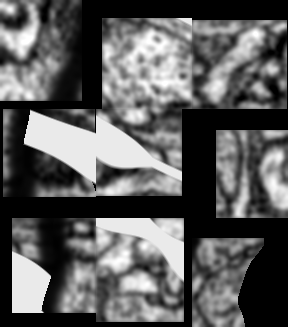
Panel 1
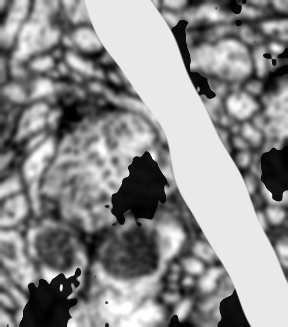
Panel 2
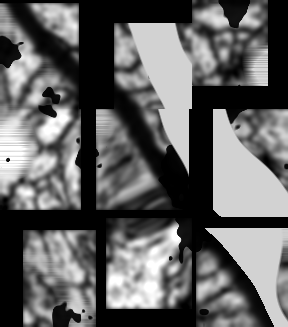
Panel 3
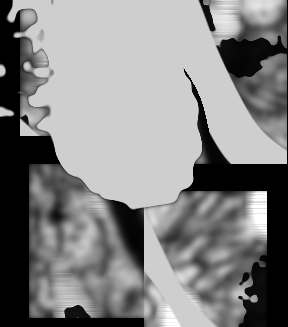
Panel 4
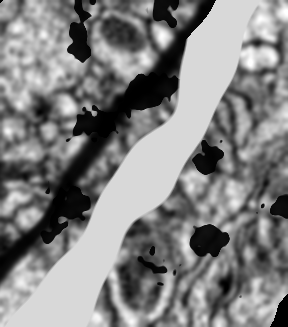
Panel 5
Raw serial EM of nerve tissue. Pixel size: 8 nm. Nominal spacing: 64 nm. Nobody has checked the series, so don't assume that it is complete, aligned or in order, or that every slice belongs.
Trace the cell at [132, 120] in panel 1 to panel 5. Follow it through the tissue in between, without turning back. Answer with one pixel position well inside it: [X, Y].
[255, 58]

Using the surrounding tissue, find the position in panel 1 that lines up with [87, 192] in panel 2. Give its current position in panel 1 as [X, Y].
[132, 96]

